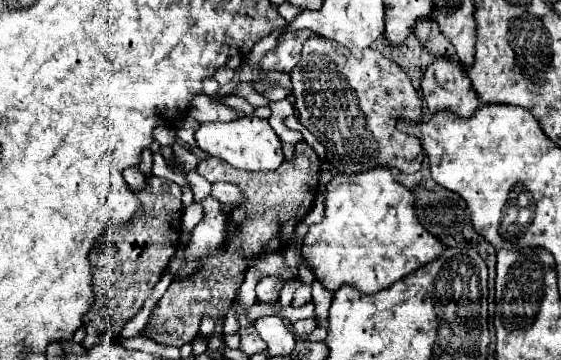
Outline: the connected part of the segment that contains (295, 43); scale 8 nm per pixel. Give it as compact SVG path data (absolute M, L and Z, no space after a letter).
M308 30L281 35L274 51L262 59L262 69L290 73L294 65L300 61L303 42L312 35Z

